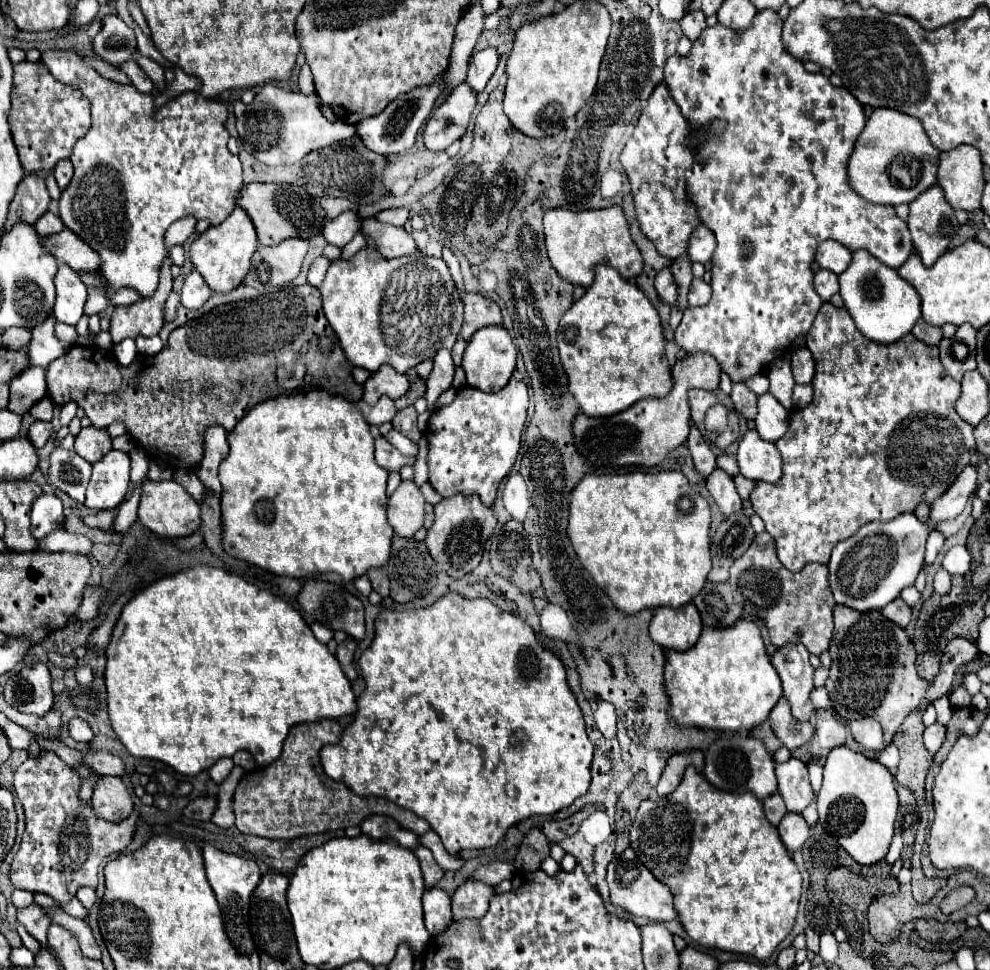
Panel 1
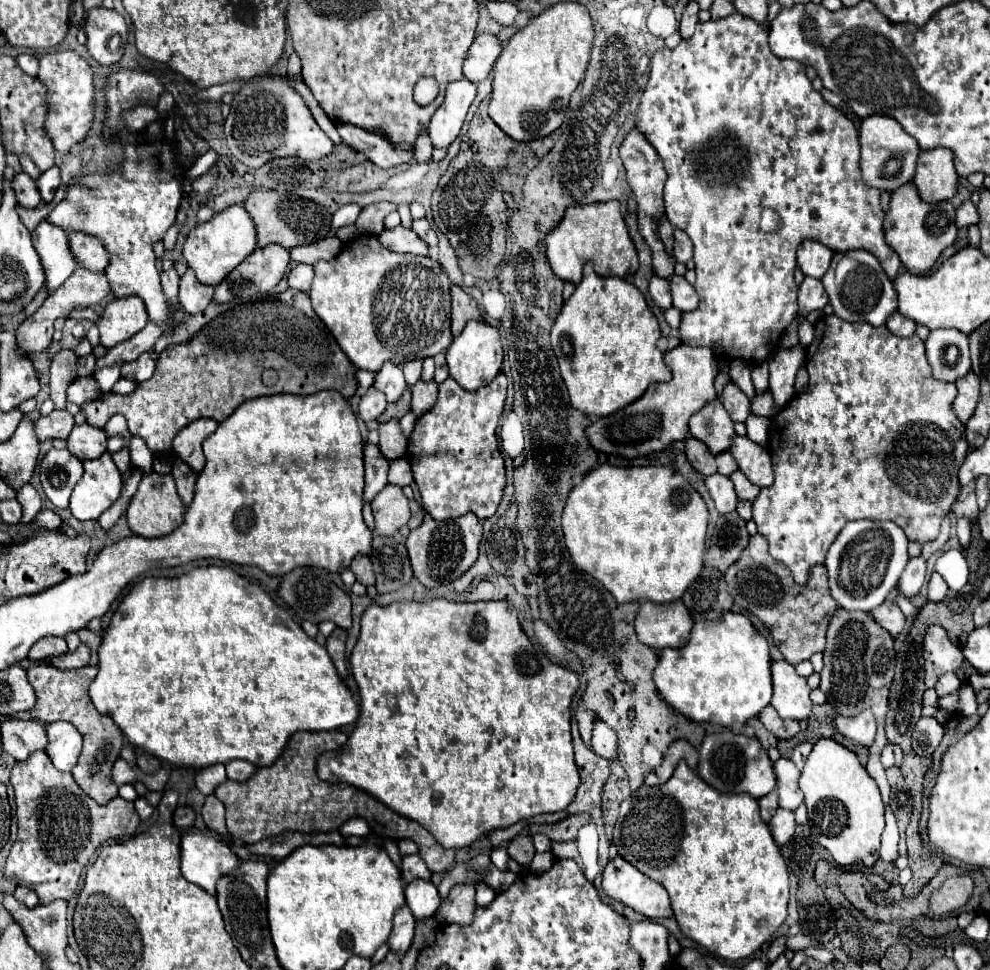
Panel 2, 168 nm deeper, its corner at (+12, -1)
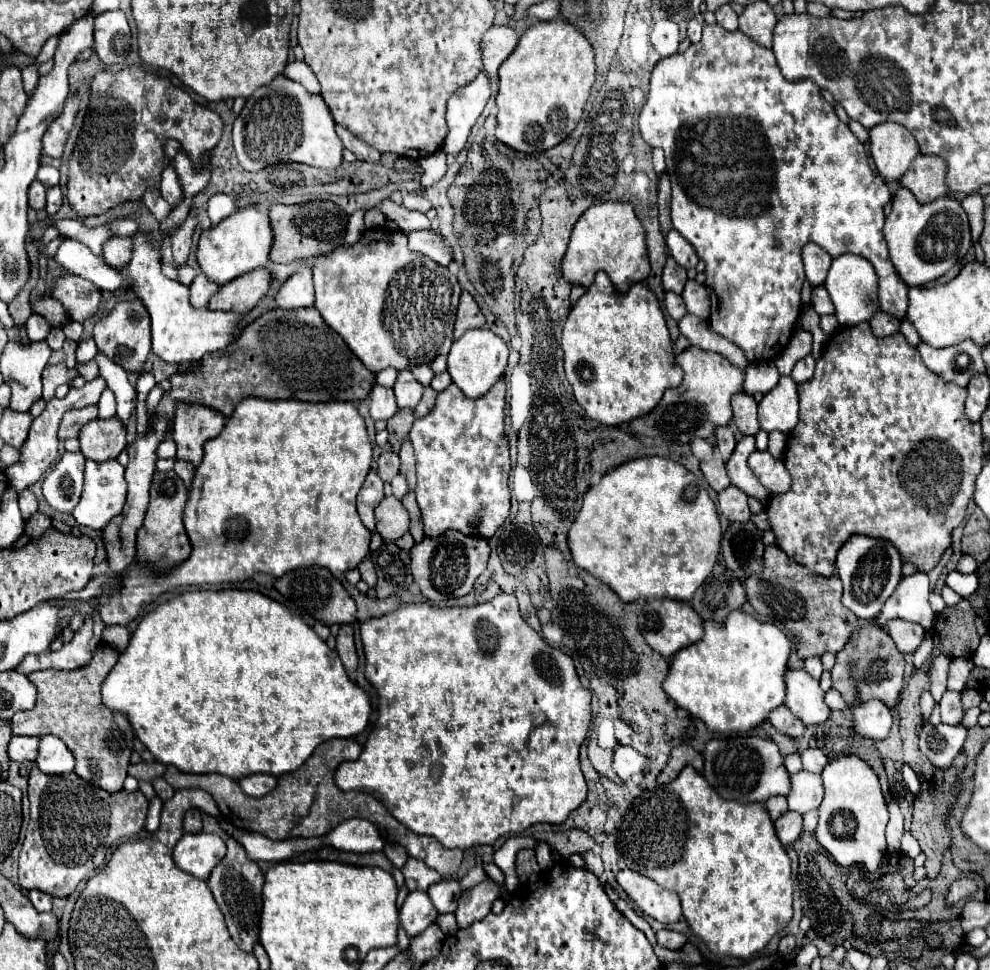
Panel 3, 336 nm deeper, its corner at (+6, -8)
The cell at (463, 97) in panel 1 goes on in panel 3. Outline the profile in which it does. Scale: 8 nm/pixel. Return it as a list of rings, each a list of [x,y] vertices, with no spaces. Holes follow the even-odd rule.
[[[484,71],[474,81],[470,81],[470,85],[464,85],[456,93],[452,93],[452,97],[448,99],[446,113],[448,137],[442,147],[446,153],[458,155],[464,149],[470,129],[484,111],[490,95],[492,95],[490,77]]]

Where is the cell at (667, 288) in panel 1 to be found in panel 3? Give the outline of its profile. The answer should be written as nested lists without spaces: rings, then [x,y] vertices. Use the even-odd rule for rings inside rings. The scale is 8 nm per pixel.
[[[666,293],[666,311],[668,311],[668,315],[672,317],[672,319],[676,319],[676,321],[680,321],[688,311],[686,311],[686,305],[684,305],[684,299],[680,297],[680,295],[676,295],[676,293]]]

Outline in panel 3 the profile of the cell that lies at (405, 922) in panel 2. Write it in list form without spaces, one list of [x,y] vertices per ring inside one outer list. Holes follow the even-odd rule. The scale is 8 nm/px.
[[[412,891],[412,893],[408,893],[408,897],[400,909],[400,923],[404,925],[408,935],[414,937],[420,931],[424,931],[434,921],[436,915],[438,915],[438,911],[432,905],[428,893]]]

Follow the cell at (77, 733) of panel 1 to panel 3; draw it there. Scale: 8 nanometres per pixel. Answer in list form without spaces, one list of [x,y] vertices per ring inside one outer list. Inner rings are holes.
[[[54,735],[40,737],[36,767],[48,775],[62,775],[74,769],[74,755],[68,747]]]

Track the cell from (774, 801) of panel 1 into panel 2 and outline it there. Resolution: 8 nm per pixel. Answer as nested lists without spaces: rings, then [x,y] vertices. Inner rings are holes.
[[[776,792],[766,794],[766,796],[762,796],[758,800],[758,804],[760,804],[760,816],[762,816],[762,820],[764,822],[770,822],[770,818],[774,816],[774,812],[778,808],[778,794]]]

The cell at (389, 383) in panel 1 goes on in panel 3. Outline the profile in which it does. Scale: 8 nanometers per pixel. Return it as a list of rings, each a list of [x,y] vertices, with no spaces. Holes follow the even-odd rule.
[[[404,369],[404,371],[400,371],[400,375],[398,375],[398,381],[396,381],[396,385],[394,385],[394,393],[396,393],[398,407],[414,409],[414,407],[420,403],[420,399],[422,399],[424,387],[416,381],[416,377],[412,377],[410,369]]]

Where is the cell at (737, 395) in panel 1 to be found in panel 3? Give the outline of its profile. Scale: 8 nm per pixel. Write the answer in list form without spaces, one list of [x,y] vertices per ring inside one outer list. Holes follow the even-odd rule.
[[[738,393],[732,397],[732,409],[734,409],[734,419],[732,423],[744,433],[744,435],[756,435],[760,431],[758,423],[758,405],[752,395]]]

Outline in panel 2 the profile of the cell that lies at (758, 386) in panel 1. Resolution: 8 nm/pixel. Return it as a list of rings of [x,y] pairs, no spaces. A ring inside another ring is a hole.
[[[758,364],[752,368],[752,382],[756,386],[756,392],[762,392],[768,388],[768,364]]]

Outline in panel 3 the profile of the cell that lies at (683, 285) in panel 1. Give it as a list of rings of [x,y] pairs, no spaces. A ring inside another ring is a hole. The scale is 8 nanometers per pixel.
[[[666,173],[658,177],[658,207],[660,207],[660,227],[662,233],[666,235],[668,229],[672,227],[670,223],[670,179]]]

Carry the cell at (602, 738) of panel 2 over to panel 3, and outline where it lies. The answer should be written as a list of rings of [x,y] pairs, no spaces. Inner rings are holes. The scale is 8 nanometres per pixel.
[[[620,745],[614,753],[614,771],[624,783],[642,783],[646,773],[650,773],[650,759],[632,747]]]

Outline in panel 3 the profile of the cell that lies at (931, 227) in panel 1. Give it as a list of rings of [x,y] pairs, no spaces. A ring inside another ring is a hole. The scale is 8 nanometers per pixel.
[[[904,187],[898,189],[892,199],[892,213],[886,217],[884,235],[894,269],[908,287],[922,287],[942,277],[972,247],[970,223],[960,201],[952,197],[940,197],[928,205],[920,205]]]

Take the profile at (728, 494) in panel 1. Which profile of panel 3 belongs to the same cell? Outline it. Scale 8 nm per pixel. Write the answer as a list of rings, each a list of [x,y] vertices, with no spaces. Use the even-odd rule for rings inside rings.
[[[734,485],[718,493],[718,505],[728,521],[748,521],[752,517],[748,507],[748,495]]]

